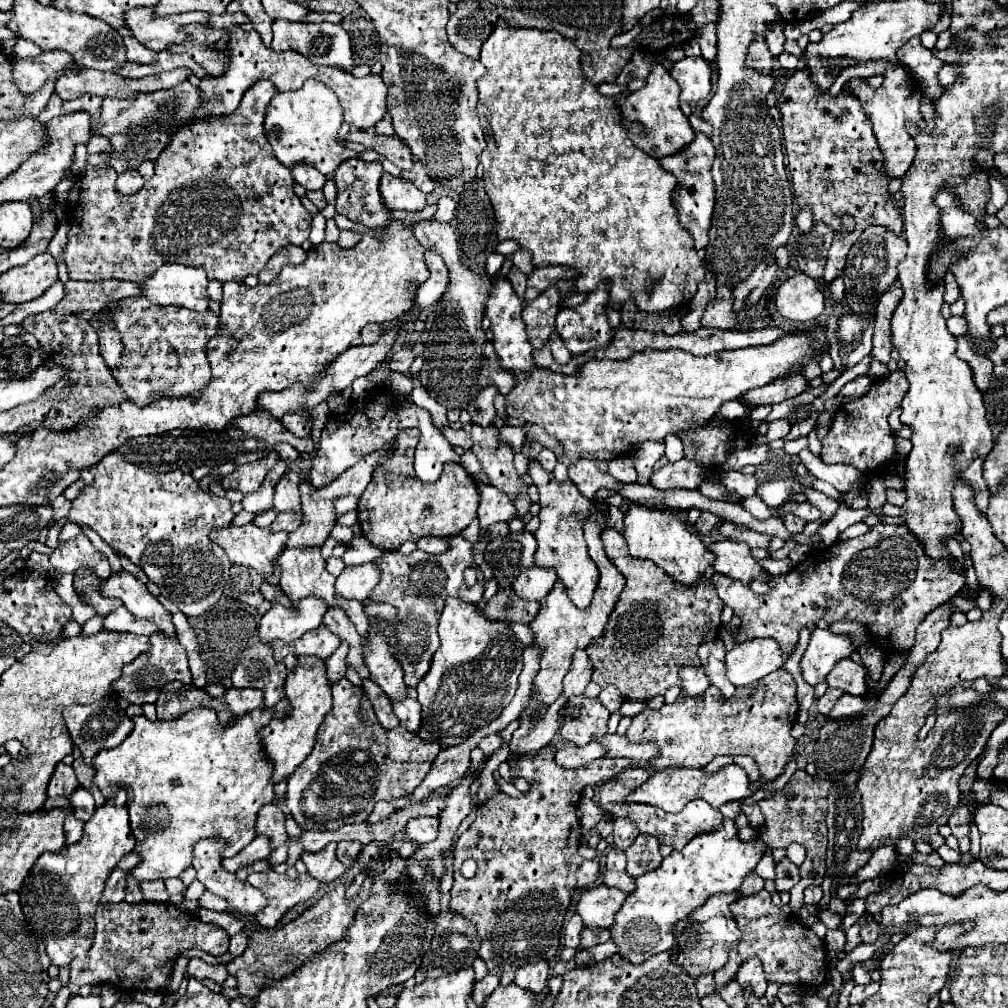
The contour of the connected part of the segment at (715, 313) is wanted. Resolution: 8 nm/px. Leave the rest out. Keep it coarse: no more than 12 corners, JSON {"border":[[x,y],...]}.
{"border":[[720,286],[702,326],[728,330],[734,326],[732,288]]}

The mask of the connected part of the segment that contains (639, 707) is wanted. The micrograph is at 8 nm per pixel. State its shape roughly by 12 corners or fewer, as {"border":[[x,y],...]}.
{"border":[[626,700],[620,706],[622,716],[636,716],[646,708],[646,702]]}

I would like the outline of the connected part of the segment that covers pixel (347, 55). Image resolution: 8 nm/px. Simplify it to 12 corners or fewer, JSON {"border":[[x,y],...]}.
{"border":[[272,24],[272,50],[298,50],[312,64],[354,66],[340,24]]}

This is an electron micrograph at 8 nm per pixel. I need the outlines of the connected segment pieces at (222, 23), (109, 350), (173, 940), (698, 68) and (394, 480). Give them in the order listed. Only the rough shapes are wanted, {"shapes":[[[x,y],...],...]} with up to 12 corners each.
{"shapes":[[[244,14],[210,16],[210,28],[230,30],[232,26],[248,22]],[[104,312],[98,318],[102,358],[116,368],[122,358],[122,342],[114,326],[106,322]],[[168,902],[106,904],[68,988],[162,990],[180,952],[228,952]],[[682,58],[672,70],[682,102],[704,100],[712,90],[710,64]],[[416,428],[392,440],[358,502],[362,536],[380,550],[456,536],[478,488],[446,462],[436,484],[414,472]]]}

